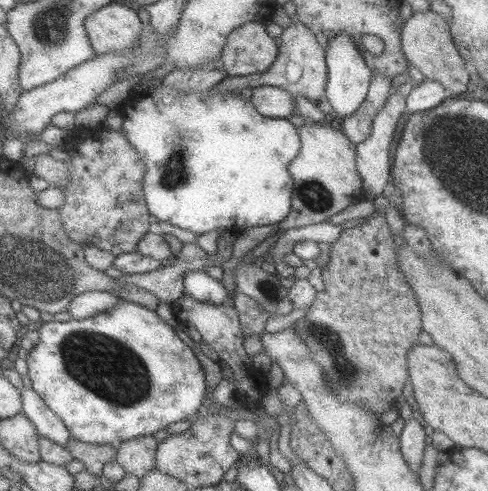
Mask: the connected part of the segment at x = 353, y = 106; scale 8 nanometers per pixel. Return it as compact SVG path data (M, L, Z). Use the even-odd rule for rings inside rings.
M335 34L325 47L327 60L327 97L332 105L334 114L341 118L351 115L364 102L369 91L372 73L359 47L353 42L349 34Z

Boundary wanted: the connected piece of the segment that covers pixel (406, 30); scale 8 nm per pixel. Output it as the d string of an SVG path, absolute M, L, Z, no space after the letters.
M436 11L414 13L401 30L401 47L407 60L418 68L426 79L440 82L445 89L450 89L454 96L464 93L470 75L466 66L467 60L459 53L451 37L451 28Z

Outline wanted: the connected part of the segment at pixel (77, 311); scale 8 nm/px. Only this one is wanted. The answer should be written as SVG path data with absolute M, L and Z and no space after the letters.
M108 290L83 292L71 300L67 312L73 319L84 320L107 308L112 308L118 299L120 299L119 295L110 294Z

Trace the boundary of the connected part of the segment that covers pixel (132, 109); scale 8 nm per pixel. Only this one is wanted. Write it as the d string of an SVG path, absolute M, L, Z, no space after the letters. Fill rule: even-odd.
M160 85L149 90L147 96L139 100L132 100L130 104L124 106L124 124L120 132L128 140L129 144L132 144L134 150L138 152L142 162L144 162L146 173L144 173L142 184L145 190L145 202L147 203L149 214L158 218L160 224L173 225L177 228L195 232L197 235L210 232L210 230L218 230L218 228L237 234L248 228L248 226L264 226L284 221L286 216L290 214L290 210L292 210L294 180L288 171L288 166L293 159L296 159L301 150L302 141L300 141L297 126L285 118L262 116L256 110L247 93L234 93L230 90L228 92L213 92L213 88L202 92L183 92L176 88Z

